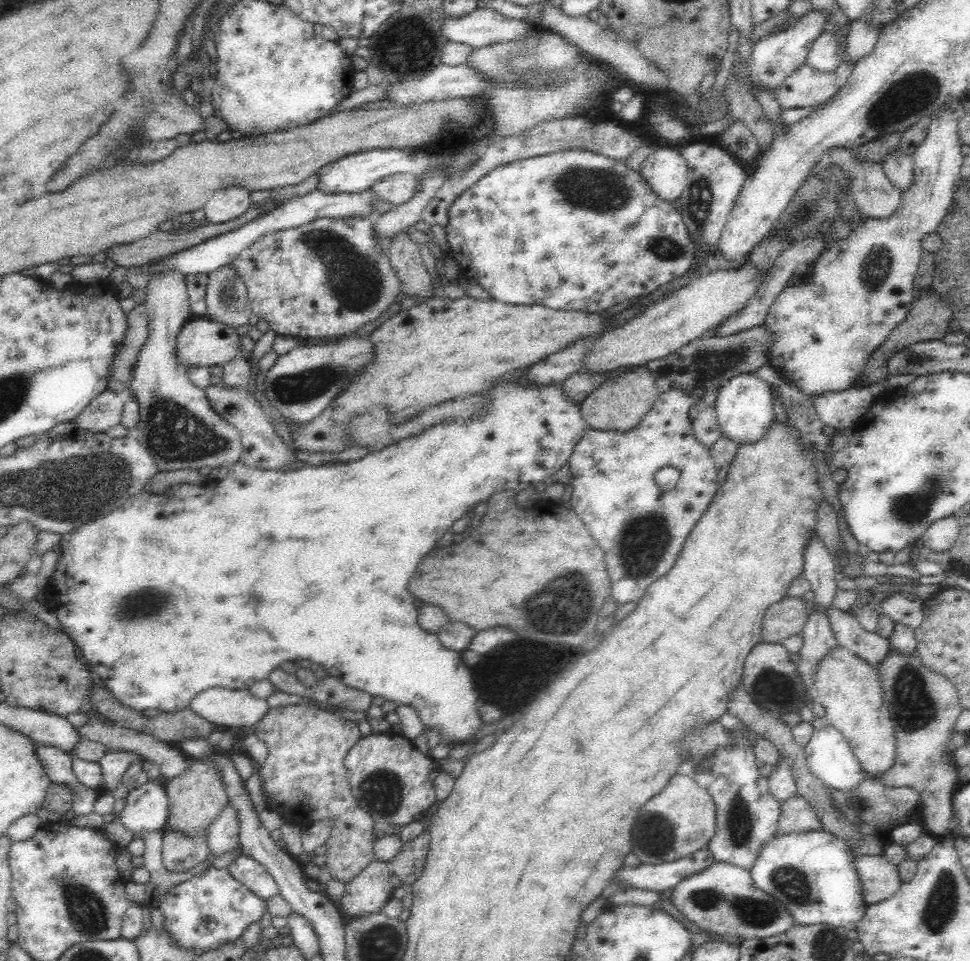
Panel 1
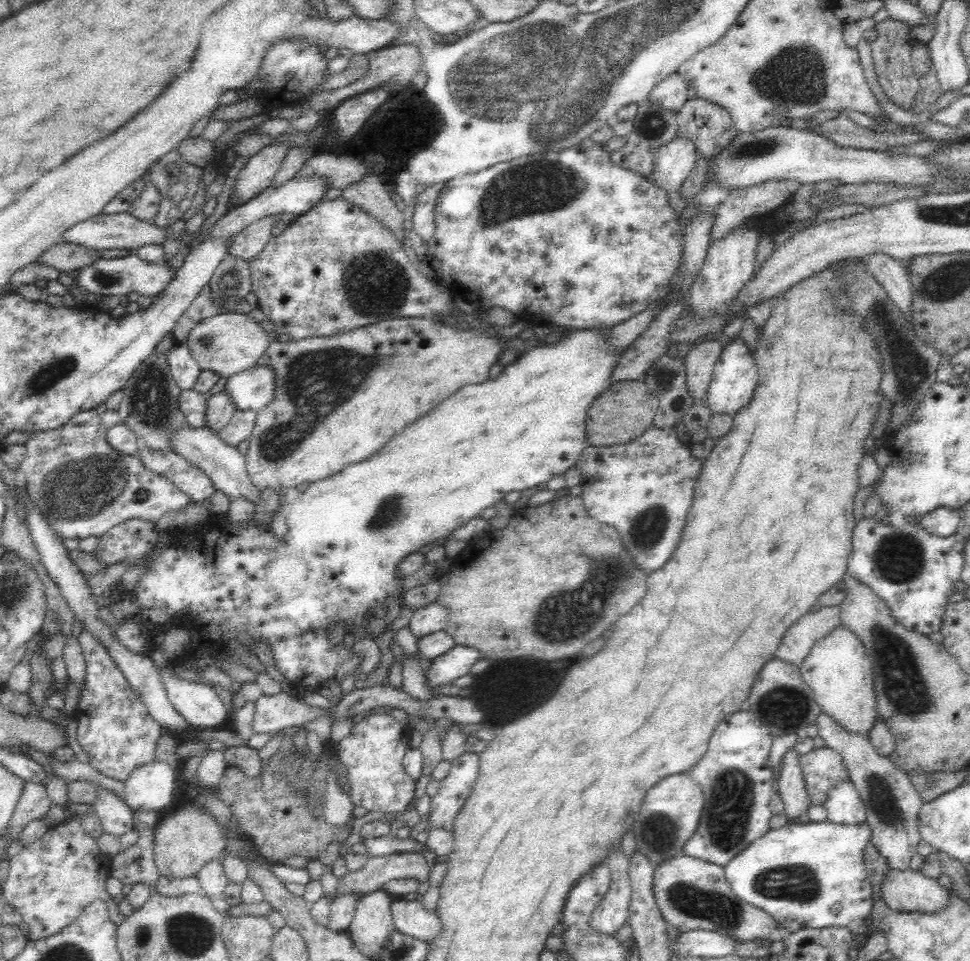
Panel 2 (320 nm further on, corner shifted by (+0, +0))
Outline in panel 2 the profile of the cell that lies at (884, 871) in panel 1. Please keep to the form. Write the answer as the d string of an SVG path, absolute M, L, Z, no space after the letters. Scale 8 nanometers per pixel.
M890 869L883 880L882 898L899 913L933 913L944 910L949 903L951 891L937 879L924 876L912 869L898 871Z

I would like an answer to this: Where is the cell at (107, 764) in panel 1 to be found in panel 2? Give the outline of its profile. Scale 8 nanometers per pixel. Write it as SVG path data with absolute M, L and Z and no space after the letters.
M98 787L97 797L91 806L99 816L105 834L120 838L133 829L132 809L112 790Z

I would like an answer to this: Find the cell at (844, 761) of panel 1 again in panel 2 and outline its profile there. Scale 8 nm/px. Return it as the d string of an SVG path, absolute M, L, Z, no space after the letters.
M852 781L836 783L822 804L827 810L826 821L861 825L867 822L867 812Z

